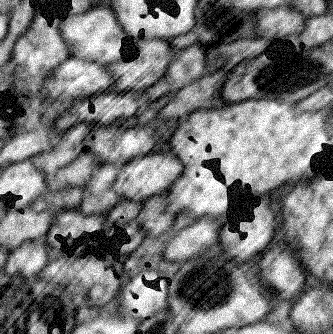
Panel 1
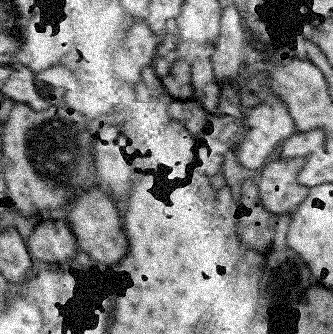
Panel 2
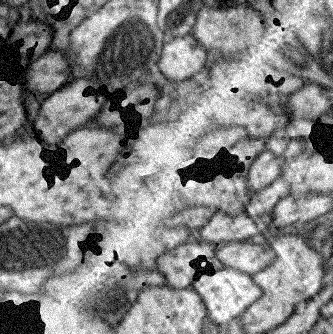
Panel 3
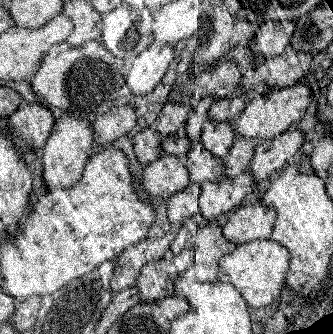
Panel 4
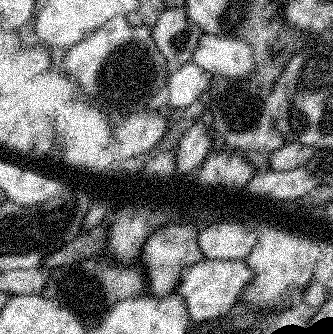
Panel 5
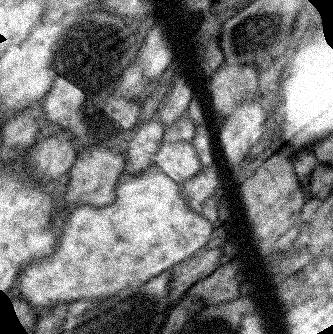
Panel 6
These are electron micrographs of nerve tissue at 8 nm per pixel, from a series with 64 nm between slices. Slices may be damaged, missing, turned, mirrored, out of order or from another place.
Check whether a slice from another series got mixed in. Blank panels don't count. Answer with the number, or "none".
none

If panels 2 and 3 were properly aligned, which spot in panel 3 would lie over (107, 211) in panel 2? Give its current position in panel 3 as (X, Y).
(91, 110)

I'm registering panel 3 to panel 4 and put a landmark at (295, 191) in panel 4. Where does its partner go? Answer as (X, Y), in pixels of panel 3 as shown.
(293, 249)

